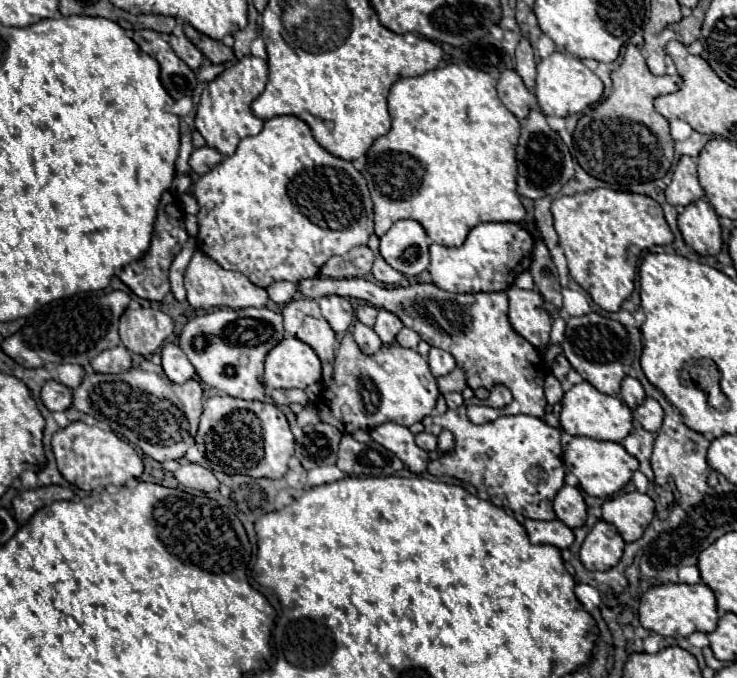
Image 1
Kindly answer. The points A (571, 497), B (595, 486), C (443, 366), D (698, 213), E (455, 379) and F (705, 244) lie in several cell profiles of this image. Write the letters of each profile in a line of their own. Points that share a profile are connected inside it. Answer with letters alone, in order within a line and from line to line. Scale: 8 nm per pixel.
A
B
C
D F
E

